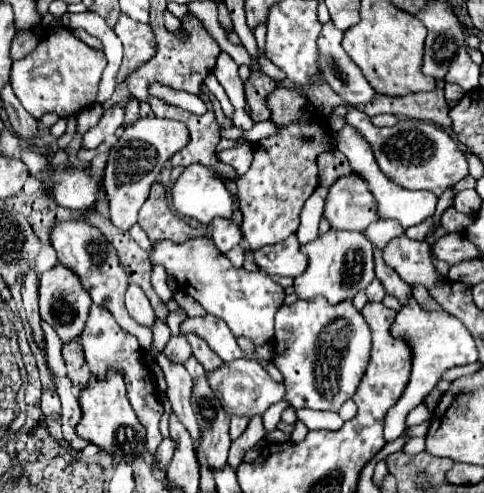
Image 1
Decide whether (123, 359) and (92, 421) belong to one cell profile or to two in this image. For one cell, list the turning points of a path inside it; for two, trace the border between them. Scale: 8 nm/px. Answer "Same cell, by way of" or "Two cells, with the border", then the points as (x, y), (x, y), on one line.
Two cells, with the border (91, 376), (103, 379), (110, 369), (118, 370), (123, 375), (130, 405), (146, 430), (146, 455)

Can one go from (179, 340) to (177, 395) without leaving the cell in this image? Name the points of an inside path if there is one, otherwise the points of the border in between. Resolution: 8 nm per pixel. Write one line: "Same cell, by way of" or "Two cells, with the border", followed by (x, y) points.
Two cells, with the border (163, 351), (166, 357), (168, 357), (168, 359), (171, 359), (176, 363), (184, 364)

